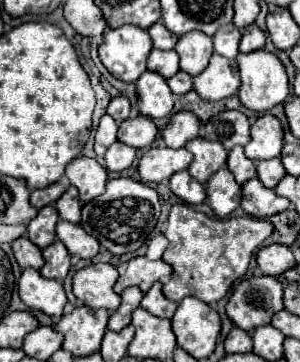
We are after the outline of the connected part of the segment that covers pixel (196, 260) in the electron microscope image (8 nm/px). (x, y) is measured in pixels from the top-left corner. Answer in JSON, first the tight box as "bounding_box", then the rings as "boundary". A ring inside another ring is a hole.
{"bounding_box":[162,204,272,304],"boundary":[[[174,204],[164,232],[170,244],[162,256],[162,260],[168,262],[174,272],[164,284],[164,296],[174,302],[180,302],[186,296],[194,296],[206,304],[218,302],[228,294],[230,286],[246,274],[252,254],[264,244],[272,230],[270,220],[250,216],[218,220],[208,218],[204,212],[192,210],[186,204]]]}

